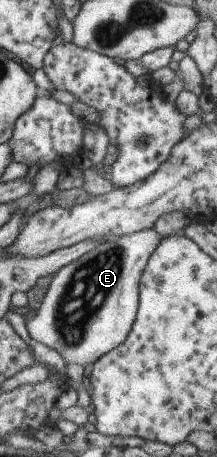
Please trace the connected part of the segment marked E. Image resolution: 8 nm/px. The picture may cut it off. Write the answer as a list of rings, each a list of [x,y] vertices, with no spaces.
[[[154,228],[142,230],[106,241],[86,252],[82,258],[63,266],[52,278],[36,315],[27,321],[30,340],[55,350],[65,361],[66,367],[77,364],[83,368],[86,364],[94,364],[110,350],[124,344],[136,318],[139,302],[138,286],[145,264],[162,240],[164,236],[160,236]]]

